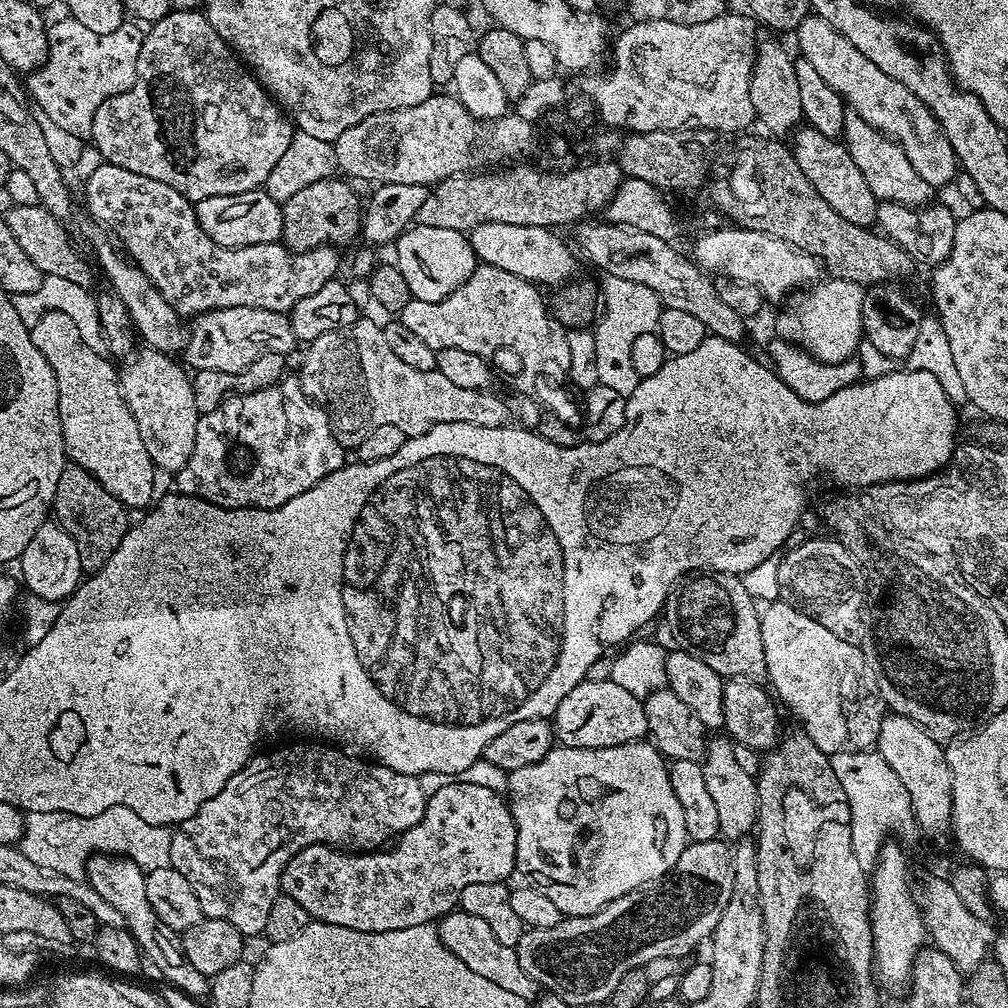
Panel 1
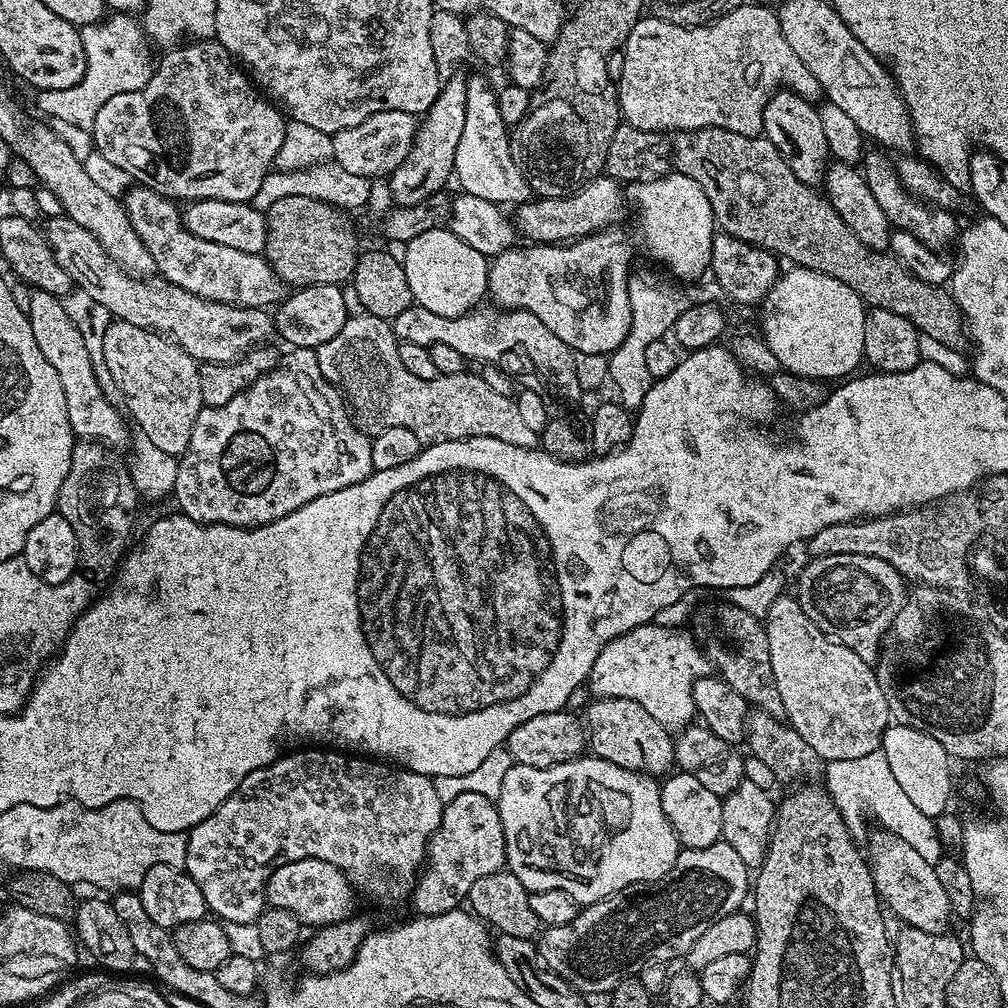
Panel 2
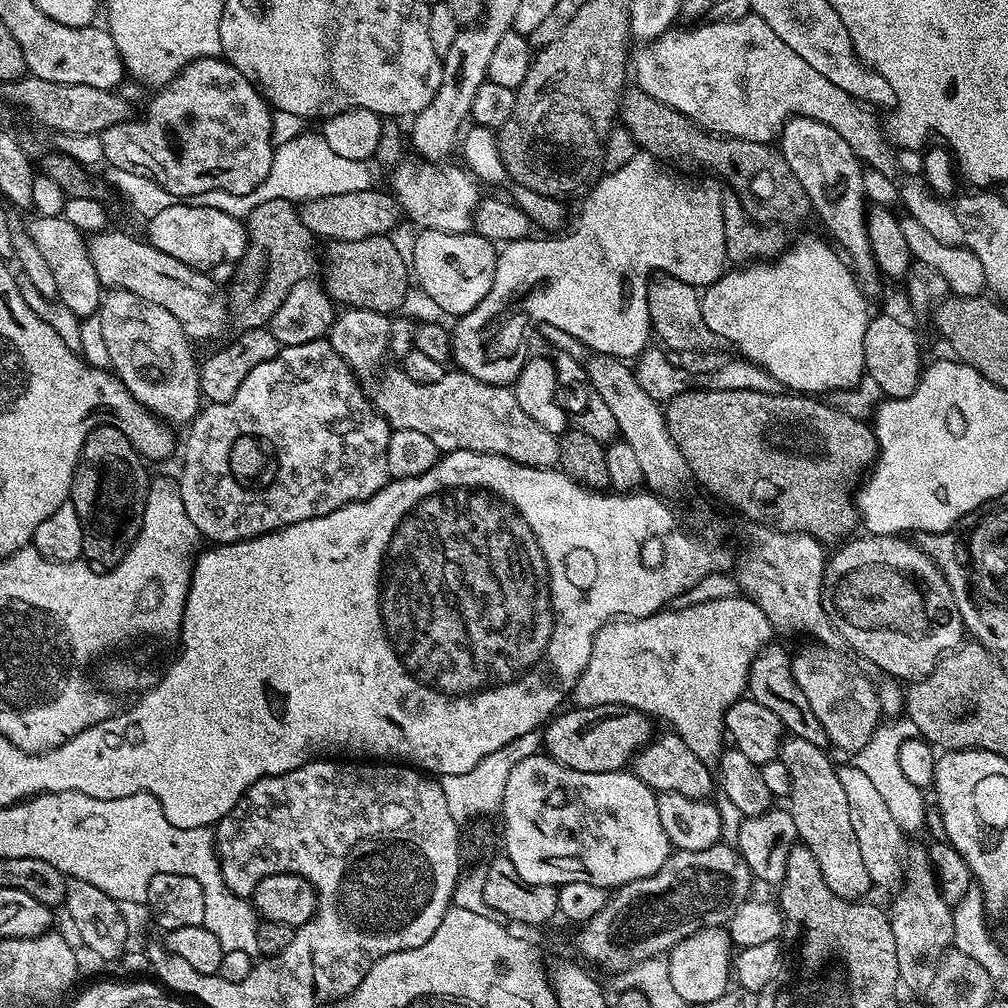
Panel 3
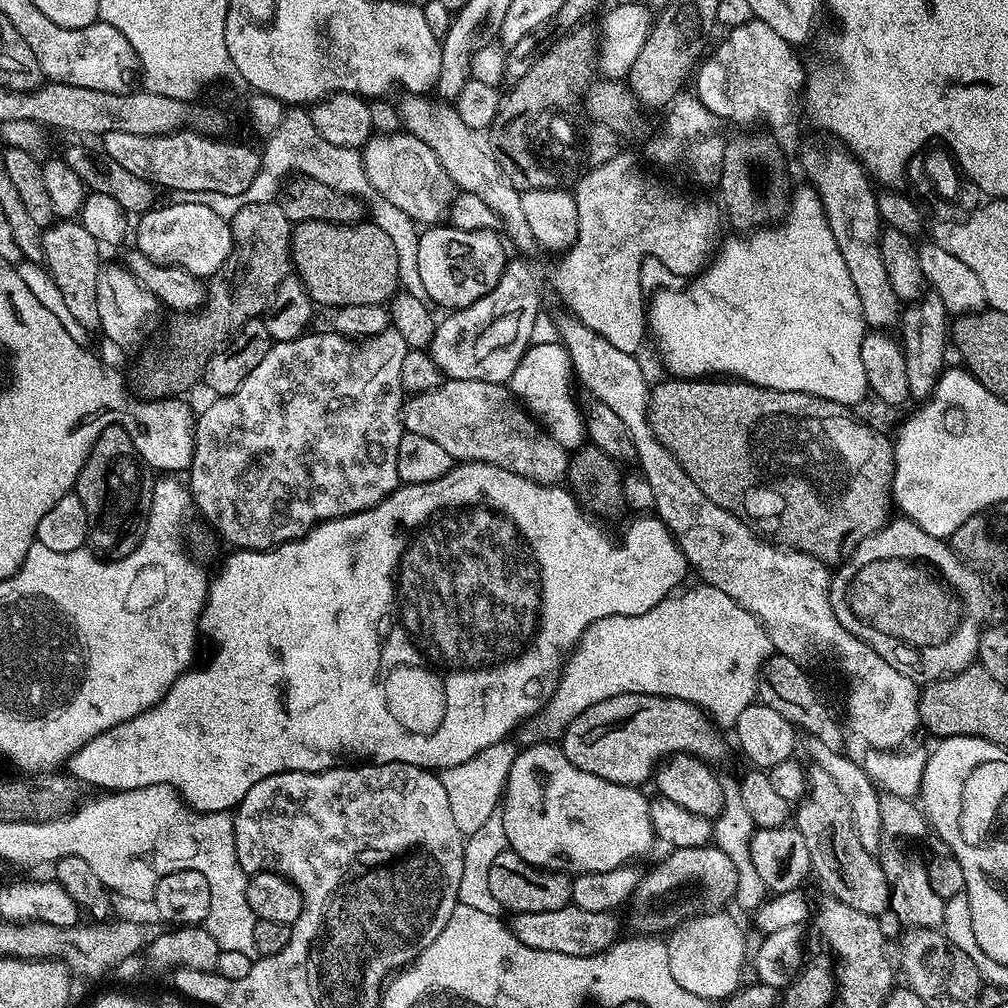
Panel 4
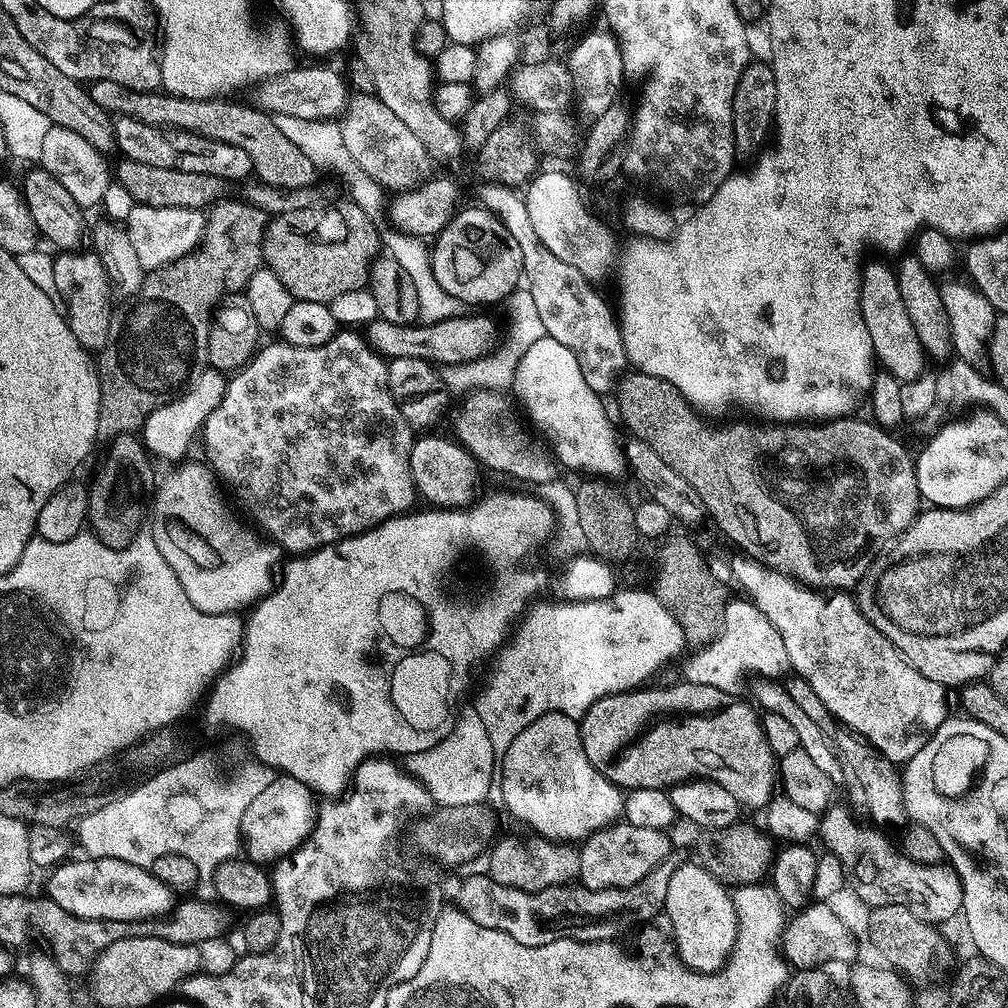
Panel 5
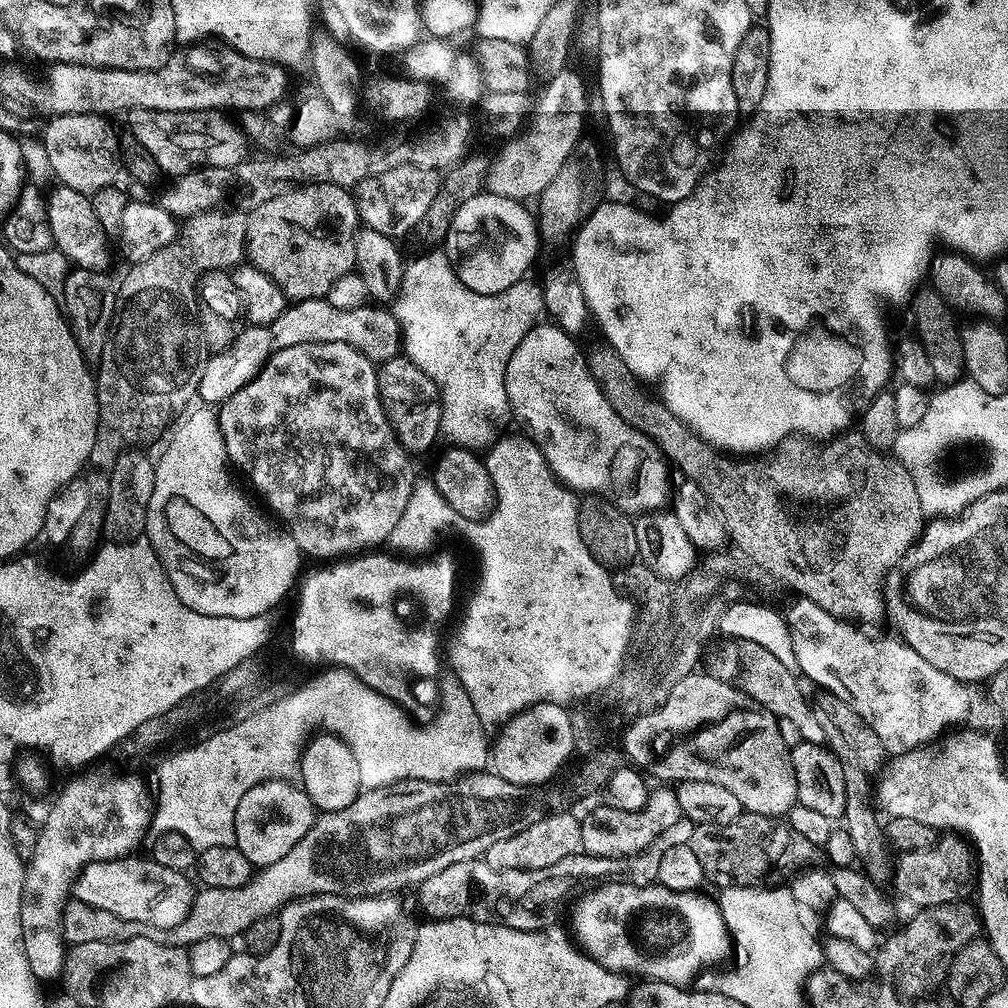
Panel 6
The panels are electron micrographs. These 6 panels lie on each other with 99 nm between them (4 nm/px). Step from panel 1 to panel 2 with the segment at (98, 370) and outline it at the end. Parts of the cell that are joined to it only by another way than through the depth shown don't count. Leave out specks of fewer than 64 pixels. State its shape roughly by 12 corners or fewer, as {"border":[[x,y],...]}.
{"border":[[33,289],[31,330],[66,394],[73,437],[113,450],[130,429],[106,402],[63,301]]}

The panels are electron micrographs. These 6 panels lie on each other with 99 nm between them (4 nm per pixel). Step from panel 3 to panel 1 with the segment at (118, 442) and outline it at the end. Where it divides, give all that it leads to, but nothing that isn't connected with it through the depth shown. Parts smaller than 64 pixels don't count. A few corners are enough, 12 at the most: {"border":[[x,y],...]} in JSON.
{"border":[[66,466],[55,523],[76,540],[84,574],[102,570],[129,509],[86,470]]}

